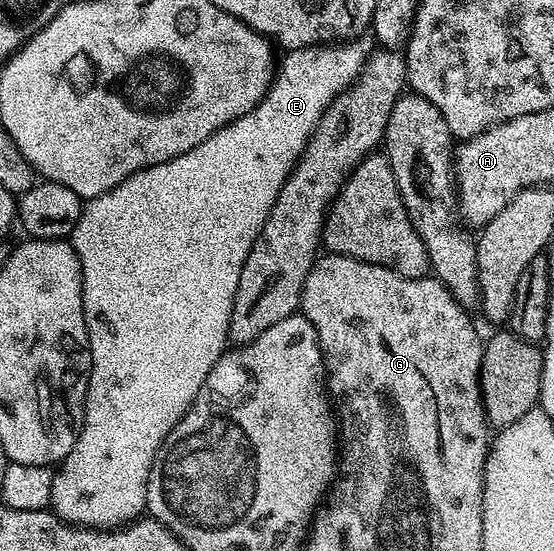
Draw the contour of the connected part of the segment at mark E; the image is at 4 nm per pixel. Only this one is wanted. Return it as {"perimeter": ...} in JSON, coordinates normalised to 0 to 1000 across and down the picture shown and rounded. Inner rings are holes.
{"perimeter":[[[641,67],[601,82],[545,85],[540,93],[522,94],[514,102],[516,116],[511,122],[507,116],[480,174],[455,200],[440,205],[440,212],[404,227],[395,238],[383,241],[383,249],[361,256],[354,270],[339,270],[339,278],[325,285],[310,285],[310,292],[296,292],[289,299],[274,299],[267,307],[233,318],[224,328],[217,328],[217,336],[209,336],[209,343],[161,363],[150,374],[144,401],[137,401],[137,416],[123,430],[123,439],[139,459],[148,483],[148,559],[166,641],[166,670],[155,708],[152,764],[137,793],[137,808],[130,822],[123,822],[123,829],[103,842],[92,873],[88,918],[112,947],[135,956],[213,960],[229,949],[240,949],[264,927],[267,866],[285,820],[285,809],[300,799],[309,779],[329,762],[332,750],[347,735],[354,713],[361,713],[365,695],[375,684],[375,677],[383,677],[383,662],[390,662],[403,637],[410,635],[419,546],[426,539],[426,517],[433,517],[433,488],[440,481],[444,463],[455,452],[505,343],[514,336],[523,312],[531,309],[540,281],[552,269],[560,243],[574,230],[574,221],[581,218],[581,209],[592,198],[592,191],[616,165],[634,158],[646,134],[653,131],[661,103],[671,93],[670,73],[662,71]]]}

